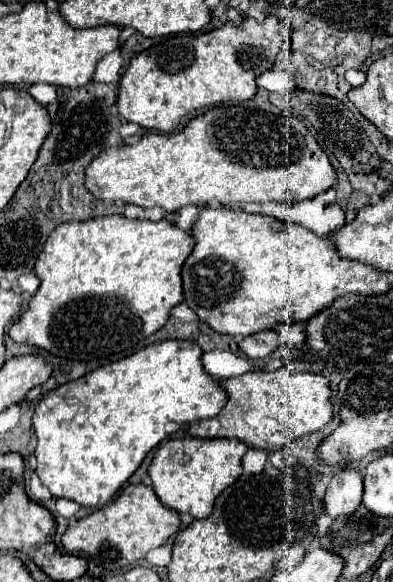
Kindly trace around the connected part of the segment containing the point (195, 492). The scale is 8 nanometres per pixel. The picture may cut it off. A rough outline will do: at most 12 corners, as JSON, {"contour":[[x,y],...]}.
{"contour":[[177,438],[155,452],[161,504],[207,518],[249,448]]}

